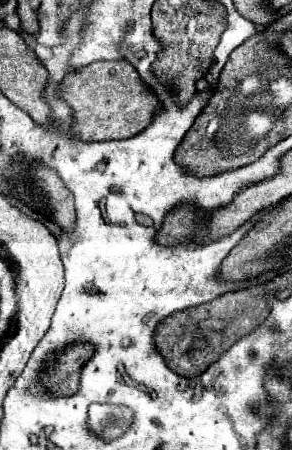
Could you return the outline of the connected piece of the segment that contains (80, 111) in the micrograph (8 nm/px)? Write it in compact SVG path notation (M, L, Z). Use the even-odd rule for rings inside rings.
M126 60L94 62L86 68L72 70L58 86L60 96L72 108L72 132L78 140L122 140L142 132L154 116L158 98L142 82L136 68Z

